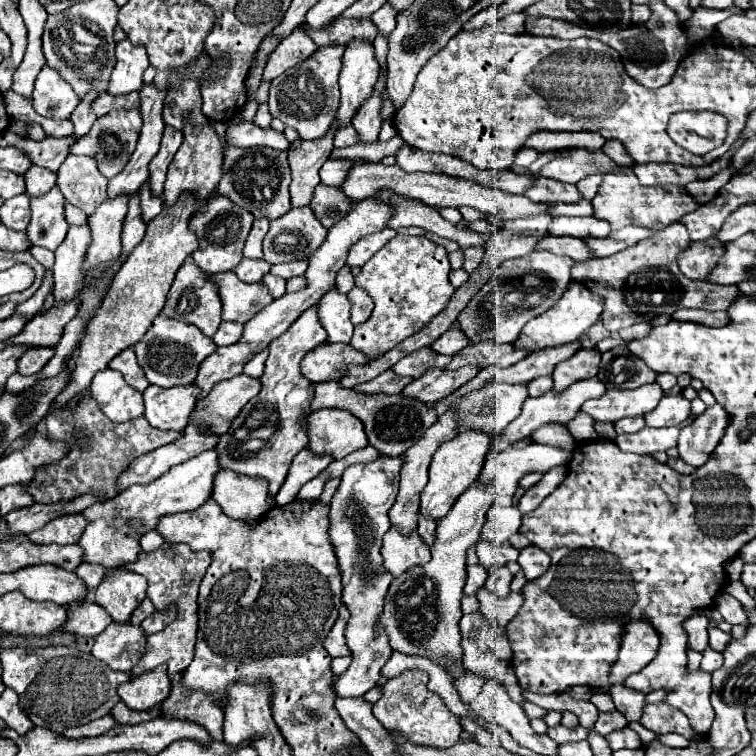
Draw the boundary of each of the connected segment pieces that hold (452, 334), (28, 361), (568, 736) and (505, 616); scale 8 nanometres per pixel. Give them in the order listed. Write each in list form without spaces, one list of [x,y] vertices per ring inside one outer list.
[[[448,329],[446,333],[440,335],[440,339],[436,339],[430,347],[436,351],[436,353],[442,353],[442,355],[454,355],[458,353],[460,349],[464,349],[468,345],[468,339],[456,329]]]
[[[36,347],[24,353],[18,361],[18,373],[20,375],[36,375],[54,355],[54,349],[50,347]]]
[[[558,725],[558,727],[548,729],[548,737],[552,737],[558,745],[562,745],[562,743],[568,743],[568,741],[582,741],[582,739],[586,739],[588,737],[588,729],[584,729],[580,725],[576,729],[568,729],[564,725]]]
[[[484,587],[478,591],[476,599],[480,601],[480,607],[478,607],[480,615],[484,615],[486,621],[490,625],[494,625],[496,629],[500,629],[500,627],[504,629],[524,602],[522,593],[511,592],[506,599],[500,599],[500,597],[488,593]]]

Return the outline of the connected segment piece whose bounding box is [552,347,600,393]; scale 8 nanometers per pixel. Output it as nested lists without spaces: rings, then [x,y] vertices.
[[[596,347],[580,349],[580,353],[576,353],[576,357],[570,357],[564,363],[556,365],[556,369],[552,373],[556,393],[564,391],[568,385],[572,385],[576,381],[598,375],[598,369],[600,369],[600,351]]]

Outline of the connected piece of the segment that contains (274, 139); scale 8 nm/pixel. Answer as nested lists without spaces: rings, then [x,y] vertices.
[[[246,121],[230,123],[226,127],[224,141],[234,147],[272,147],[272,149],[288,149],[290,147],[284,133],[278,133],[272,127],[262,129],[254,123],[246,123]]]

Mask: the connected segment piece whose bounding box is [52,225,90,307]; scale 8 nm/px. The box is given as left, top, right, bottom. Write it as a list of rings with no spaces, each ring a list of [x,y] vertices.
[[[70,227],[66,241],[56,249],[54,273],[54,307],[74,299],[80,279],[80,261],[84,261],[84,249],[88,249],[88,227]]]

